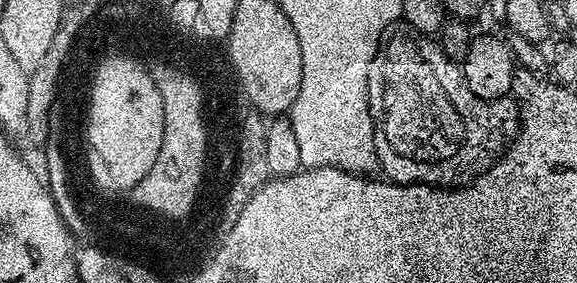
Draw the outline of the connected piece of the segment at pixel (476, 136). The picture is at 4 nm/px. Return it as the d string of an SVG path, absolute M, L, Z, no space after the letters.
M406 23L390 25L381 35L379 46L373 55L373 63L369 63L367 102L369 103L369 111L375 128L378 168L383 169L382 176L386 180L393 181L397 185L438 185L440 187L469 185L502 157L504 149L511 144L515 134L519 132L519 102L515 100L514 96L500 97L498 101L486 101L477 95L473 95L473 91L469 91L469 83L465 83L462 68L444 55L438 40L432 39L428 34L418 33L415 28Z

